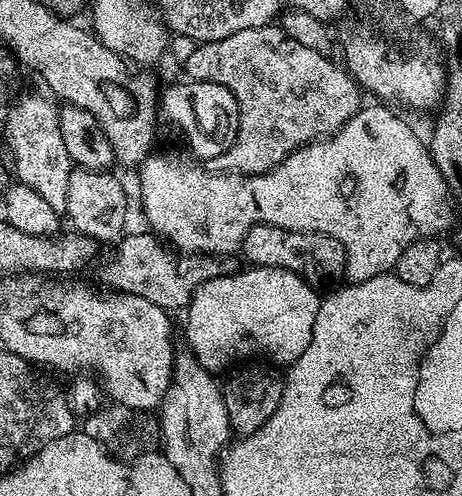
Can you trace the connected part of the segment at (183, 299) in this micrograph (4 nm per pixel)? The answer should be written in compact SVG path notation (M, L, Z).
M144 232L125 235L115 245L112 261L100 268L100 280L104 283L101 285L114 292L146 298L146 302L165 310L187 309L192 293L207 280L221 275L221 261L216 258L180 258L176 261L177 257L155 235Z

